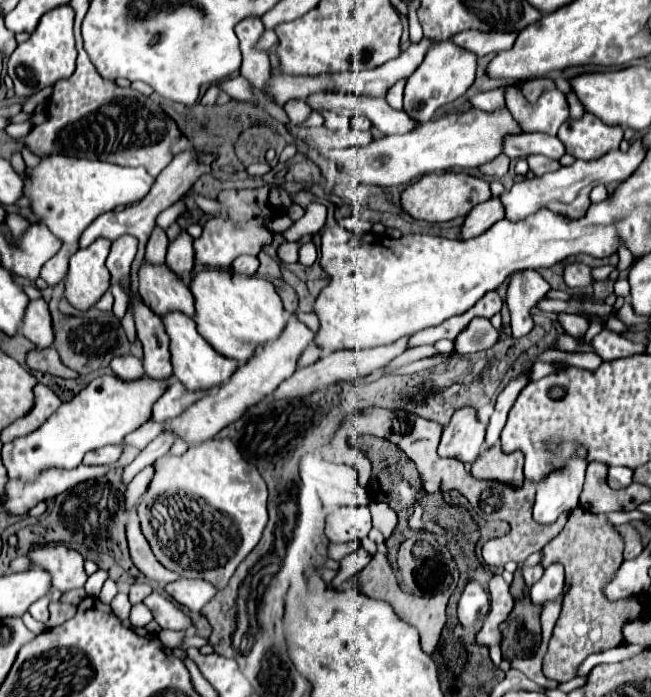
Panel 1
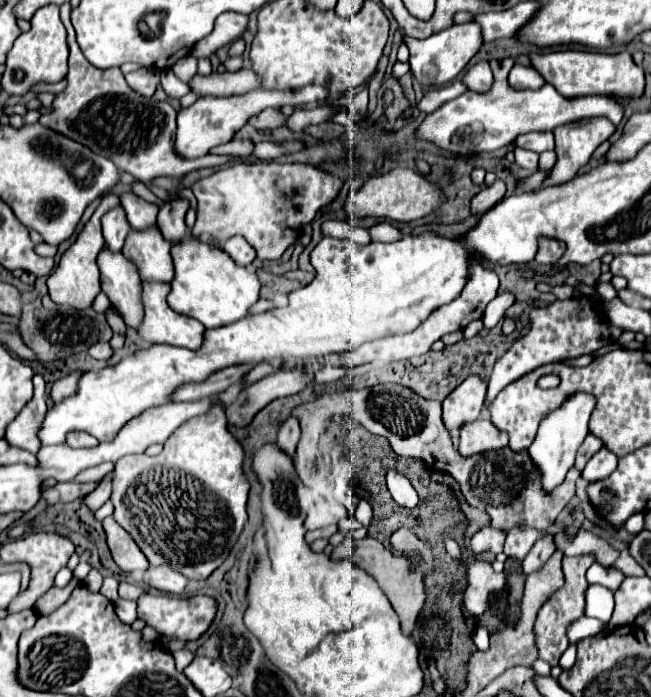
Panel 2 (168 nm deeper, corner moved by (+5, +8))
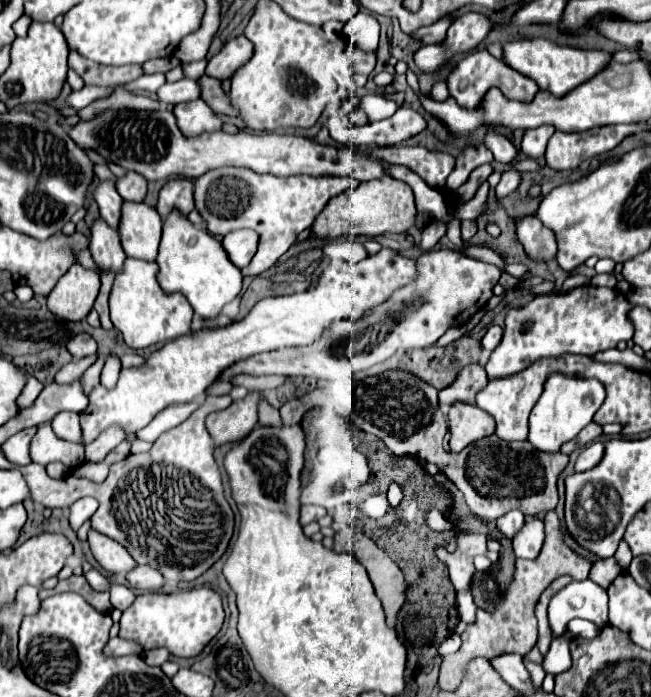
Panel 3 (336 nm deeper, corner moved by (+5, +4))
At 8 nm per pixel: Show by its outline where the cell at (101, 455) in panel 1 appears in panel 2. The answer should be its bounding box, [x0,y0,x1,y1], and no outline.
[67,432,99,448]

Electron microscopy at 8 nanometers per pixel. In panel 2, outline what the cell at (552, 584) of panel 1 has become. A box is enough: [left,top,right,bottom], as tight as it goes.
[523,534,557,576]

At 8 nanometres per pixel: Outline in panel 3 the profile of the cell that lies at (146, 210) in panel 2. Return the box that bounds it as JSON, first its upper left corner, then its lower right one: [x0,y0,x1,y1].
[115,172,147,202]

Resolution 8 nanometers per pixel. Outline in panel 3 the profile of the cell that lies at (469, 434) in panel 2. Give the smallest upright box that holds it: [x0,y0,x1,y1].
[449,402,495,452]

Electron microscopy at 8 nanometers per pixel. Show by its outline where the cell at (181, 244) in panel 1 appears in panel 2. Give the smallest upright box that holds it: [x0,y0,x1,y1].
[157,200,189,244]

